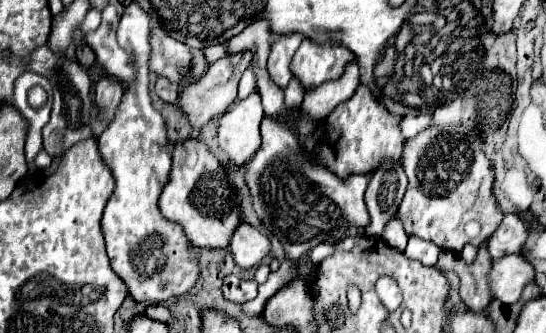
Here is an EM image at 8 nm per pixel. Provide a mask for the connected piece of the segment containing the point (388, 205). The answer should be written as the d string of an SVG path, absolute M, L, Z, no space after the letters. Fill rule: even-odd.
M377 167L365 191L365 203L371 215L371 223L363 229L363 235L381 237L385 225L395 217L401 205L405 187L407 179L401 167Z

